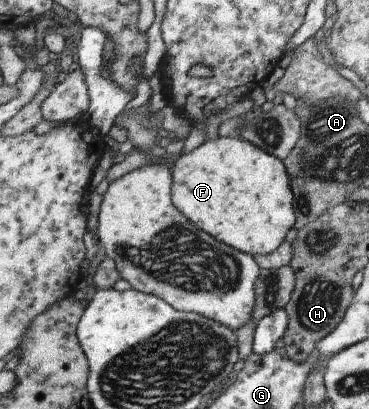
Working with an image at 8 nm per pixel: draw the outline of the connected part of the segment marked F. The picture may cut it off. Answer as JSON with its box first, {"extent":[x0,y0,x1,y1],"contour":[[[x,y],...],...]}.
{"extent":[172,135,297,256],"contour":[[[218,135],[218,138],[202,143],[191,152],[181,154],[172,169],[174,206],[219,241],[242,252],[254,256],[276,252],[297,224],[293,185],[285,161],[240,136]]]}

